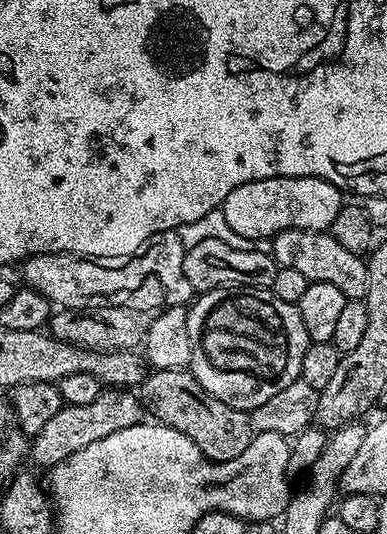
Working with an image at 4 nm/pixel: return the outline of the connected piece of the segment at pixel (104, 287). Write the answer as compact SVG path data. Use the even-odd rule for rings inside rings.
M173 231L158 232L146 247L122 262L100 262L69 252L28 256L21 264L22 283L60 309L107 305L145 311L162 310L178 304L186 305L192 299L193 289L189 286L189 278L185 278L184 251L178 231Z

